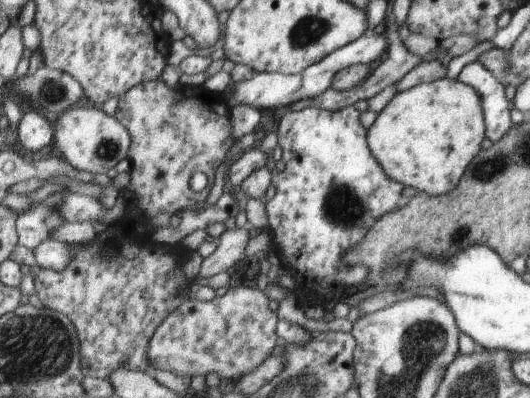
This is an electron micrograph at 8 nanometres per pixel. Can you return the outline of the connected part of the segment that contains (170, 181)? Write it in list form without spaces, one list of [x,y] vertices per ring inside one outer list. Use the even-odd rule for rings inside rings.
[[[162,78],[135,85],[119,97],[114,117],[126,126],[130,133],[130,182],[124,191],[132,191],[134,197],[125,215],[115,224],[117,237],[112,243],[87,241],[74,244],[74,257],[68,267],[62,270],[36,268],[34,289],[44,308],[55,310],[72,319],[81,341],[81,365],[85,376],[101,380],[110,379],[118,369],[153,373],[148,361],[148,344],[158,326],[182,303],[193,298],[191,293],[180,293],[189,279],[182,269],[186,263],[184,251],[170,253],[168,246],[151,241],[150,237],[158,229],[170,227],[172,215],[176,211],[194,207],[205,201],[214,185],[216,169],[225,160],[226,153],[233,145],[232,125],[228,121],[229,110],[225,98],[215,95],[200,86],[168,87]],[[194,173],[204,173],[208,179],[206,189],[194,192],[190,189],[190,179]]]

